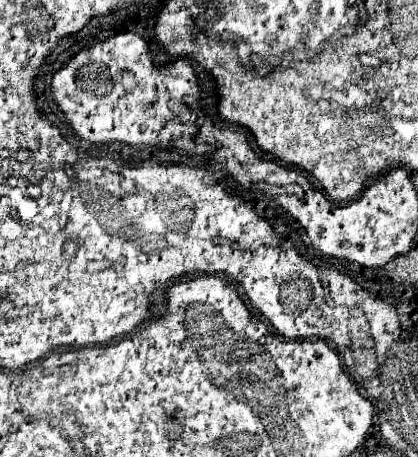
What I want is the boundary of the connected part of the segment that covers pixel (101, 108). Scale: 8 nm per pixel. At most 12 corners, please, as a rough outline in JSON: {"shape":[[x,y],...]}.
{"shape":[[139,34],[91,40],[51,98],[91,144],[161,148],[197,116],[187,60],[155,66]]}

